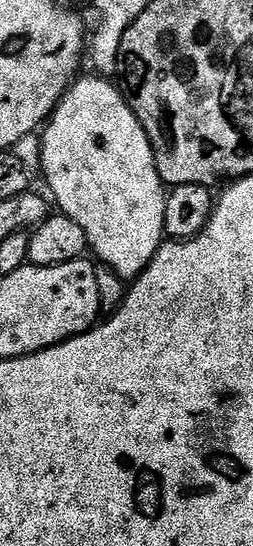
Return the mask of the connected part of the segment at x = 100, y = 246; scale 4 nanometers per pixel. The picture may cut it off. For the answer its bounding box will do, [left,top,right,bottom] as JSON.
[39,75,167,282]

